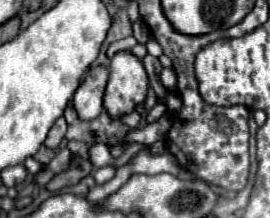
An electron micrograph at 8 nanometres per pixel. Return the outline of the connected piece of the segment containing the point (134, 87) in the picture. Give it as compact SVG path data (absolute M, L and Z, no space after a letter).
M119 51L111 59L109 83L105 89L105 109L111 117L131 113L143 103L149 89L143 63L129 51Z

